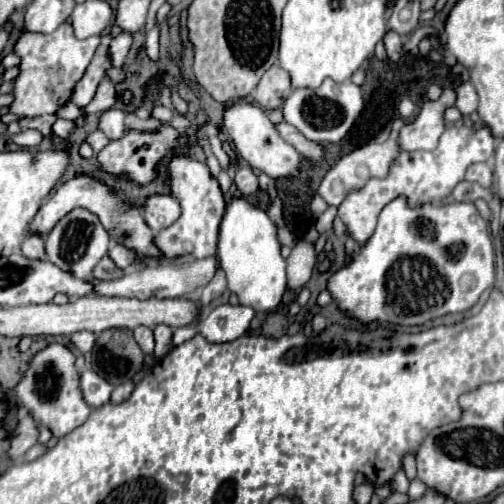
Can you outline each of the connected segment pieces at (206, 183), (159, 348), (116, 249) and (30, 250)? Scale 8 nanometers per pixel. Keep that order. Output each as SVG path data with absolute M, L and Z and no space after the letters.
M172 155L168 161L168 179L166 185L170 187L170 193L178 199L182 207L180 219L156 235L156 245L164 255L168 257L182 257L192 255L196 259L204 259L210 255L216 255L218 249L218 231L220 221L224 215L224 193L220 189L220 183L216 177L210 175L210 169L206 163L194 159L192 155Z
M156 325L154 327L154 339L156 339L156 349L154 349L154 357L162 359L172 347L170 347L170 339L172 339L172 329L168 325Z
M114 245L108 255L114 259L114 263L120 267L120 269L128 269L132 265L132 261L136 259L136 253L134 251L128 251L126 247L122 245Z
M38 233L26 235L26 239L22 243L22 253L28 255L30 259L34 259L34 257L36 259L44 259L46 251L44 251L44 239L42 239L42 235L38 235Z

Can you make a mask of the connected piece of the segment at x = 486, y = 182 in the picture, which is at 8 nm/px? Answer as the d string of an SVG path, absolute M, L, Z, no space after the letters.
M474 163L466 171L466 181L476 181L482 187L492 187L494 185L494 173L488 163Z

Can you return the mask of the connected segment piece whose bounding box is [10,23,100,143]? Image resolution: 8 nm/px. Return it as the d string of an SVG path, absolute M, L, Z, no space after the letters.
M62 23L50 35L30 33L26 29L20 33L14 45L14 53L20 57L20 73L12 83L10 93L14 101L10 105L10 113L20 117L18 123L22 129L36 129L42 133L44 141L52 141L52 125L58 119L58 109L70 101L74 87L84 77L98 45L100 35L80 41L74 37L70 23Z

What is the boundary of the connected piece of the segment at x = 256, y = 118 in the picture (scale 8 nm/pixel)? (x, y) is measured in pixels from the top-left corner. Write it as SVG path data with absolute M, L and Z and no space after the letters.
M242 99L242 101L226 105L222 127L230 135L238 157L252 169L258 169L272 177L290 177L298 173L298 163L300 163L298 151L292 145L284 143L276 125L268 119L268 111L264 111L258 103L250 103Z

